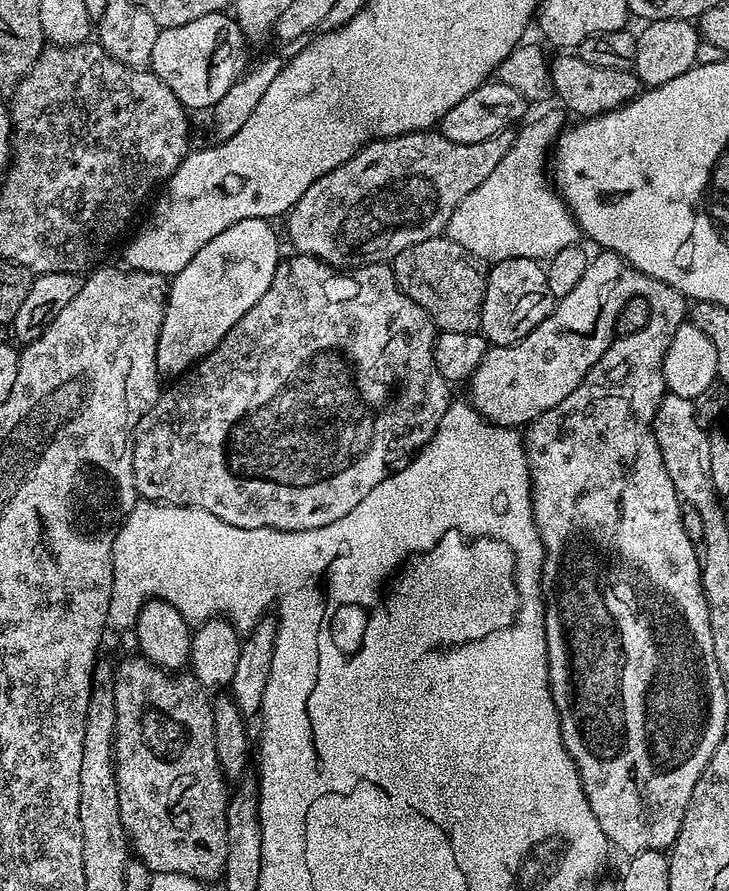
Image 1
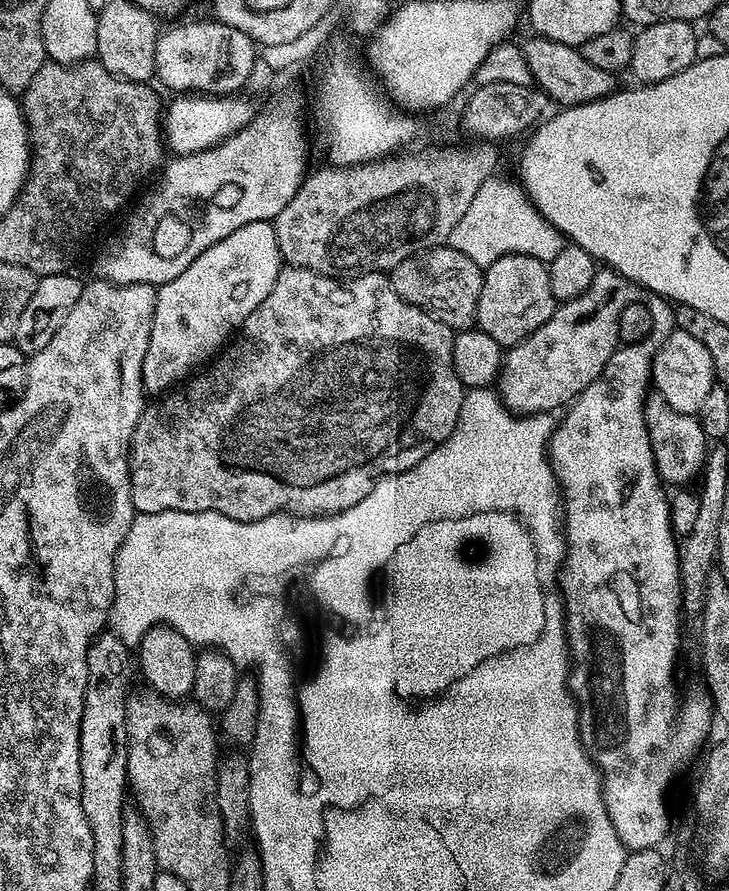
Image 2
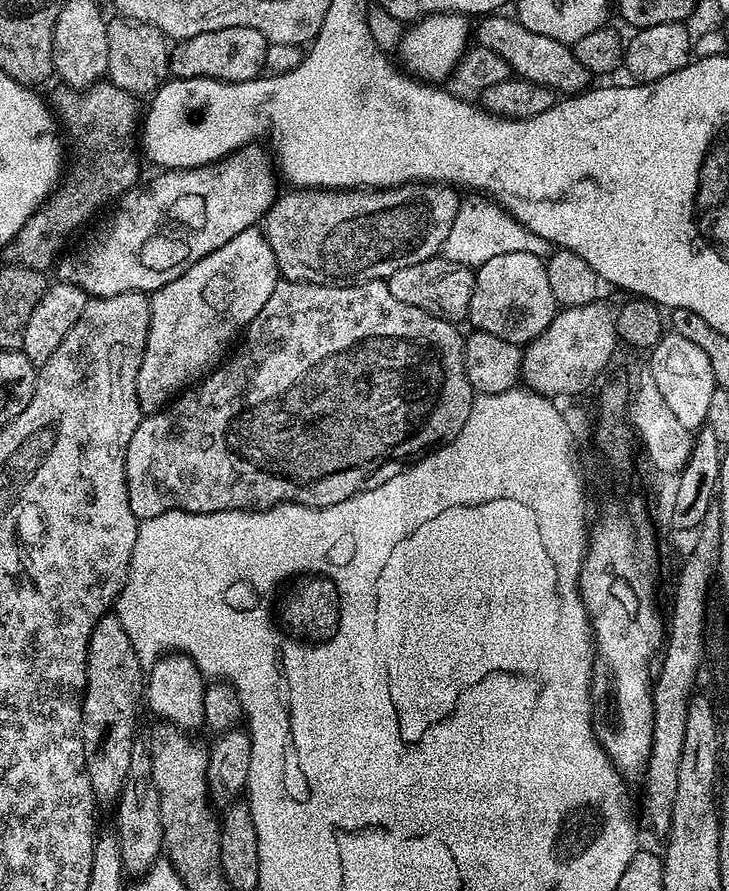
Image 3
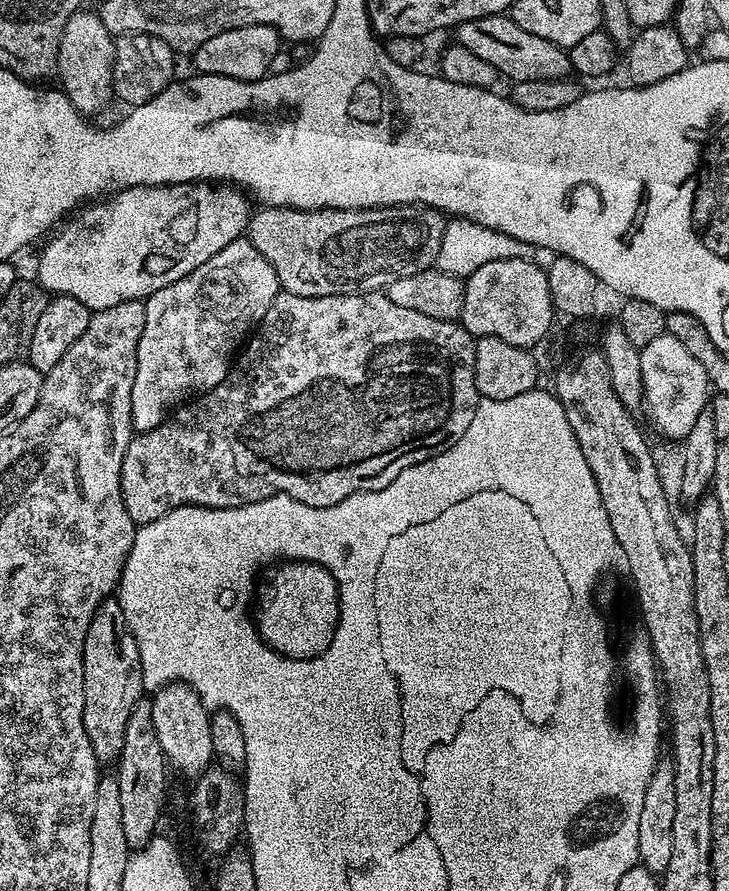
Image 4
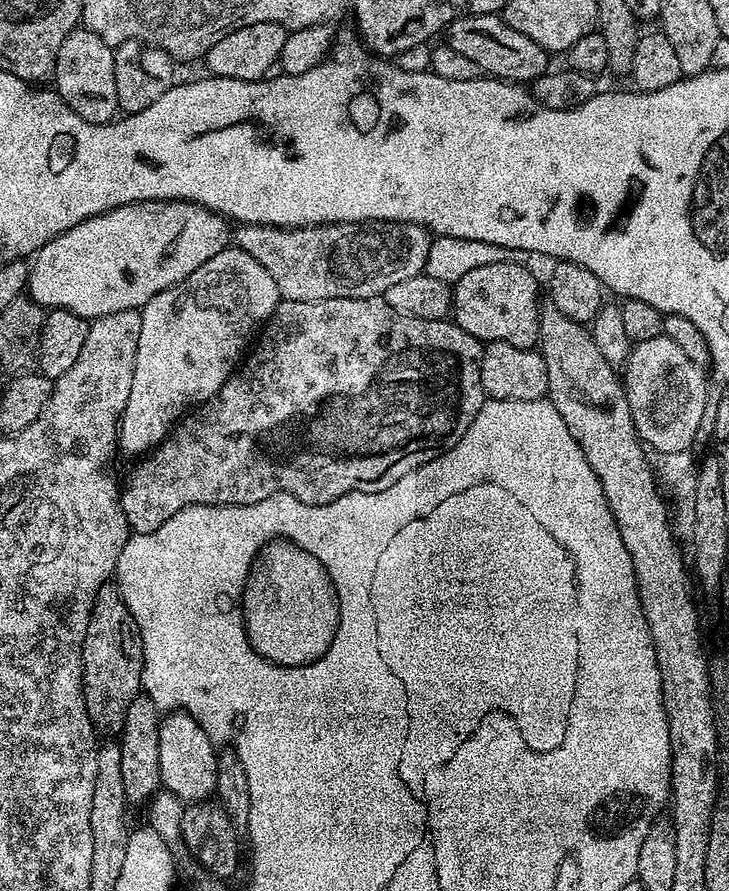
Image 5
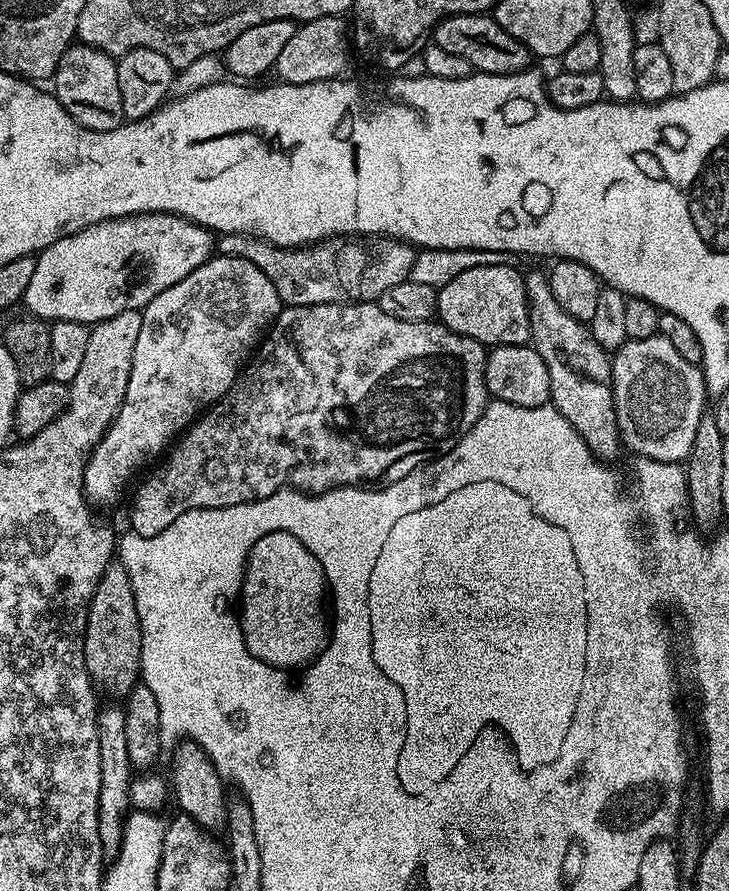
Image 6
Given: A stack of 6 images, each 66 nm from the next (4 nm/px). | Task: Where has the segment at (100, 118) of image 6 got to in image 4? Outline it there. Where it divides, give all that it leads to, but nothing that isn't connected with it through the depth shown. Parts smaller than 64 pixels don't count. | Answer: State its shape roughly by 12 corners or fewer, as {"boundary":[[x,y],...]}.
{"boundary":[[78,10],[55,75],[81,114],[113,103],[114,33]]}

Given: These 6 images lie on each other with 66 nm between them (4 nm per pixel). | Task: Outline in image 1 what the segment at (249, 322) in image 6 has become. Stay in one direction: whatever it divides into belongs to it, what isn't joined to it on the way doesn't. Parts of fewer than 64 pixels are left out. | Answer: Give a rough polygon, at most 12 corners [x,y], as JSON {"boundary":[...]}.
{"boundary":[[262,218],[214,234],[168,285],[161,377],[220,345],[266,294],[280,240]]}

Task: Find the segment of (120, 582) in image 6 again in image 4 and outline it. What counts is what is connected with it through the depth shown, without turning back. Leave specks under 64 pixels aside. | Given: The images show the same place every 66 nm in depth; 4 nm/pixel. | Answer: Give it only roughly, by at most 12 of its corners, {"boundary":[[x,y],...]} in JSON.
{"boundary":[[119,599],[86,630],[82,722],[101,765],[120,759],[145,691]]}

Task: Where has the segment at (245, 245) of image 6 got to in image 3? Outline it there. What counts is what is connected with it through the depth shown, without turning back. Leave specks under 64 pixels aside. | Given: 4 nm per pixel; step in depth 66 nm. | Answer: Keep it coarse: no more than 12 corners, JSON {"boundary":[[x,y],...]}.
{"boundary":[[455,187],[306,188],[262,231],[281,277],[387,281],[441,255]]}

